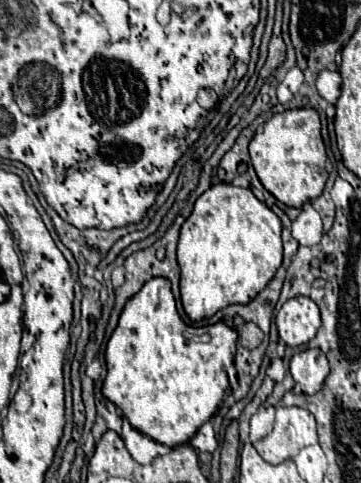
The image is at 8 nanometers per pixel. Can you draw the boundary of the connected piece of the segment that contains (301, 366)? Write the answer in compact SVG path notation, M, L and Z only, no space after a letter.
M307 348L291 358L291 376L303 388L303 394L315 394L321 390L329 376L329 362L319 348Z

